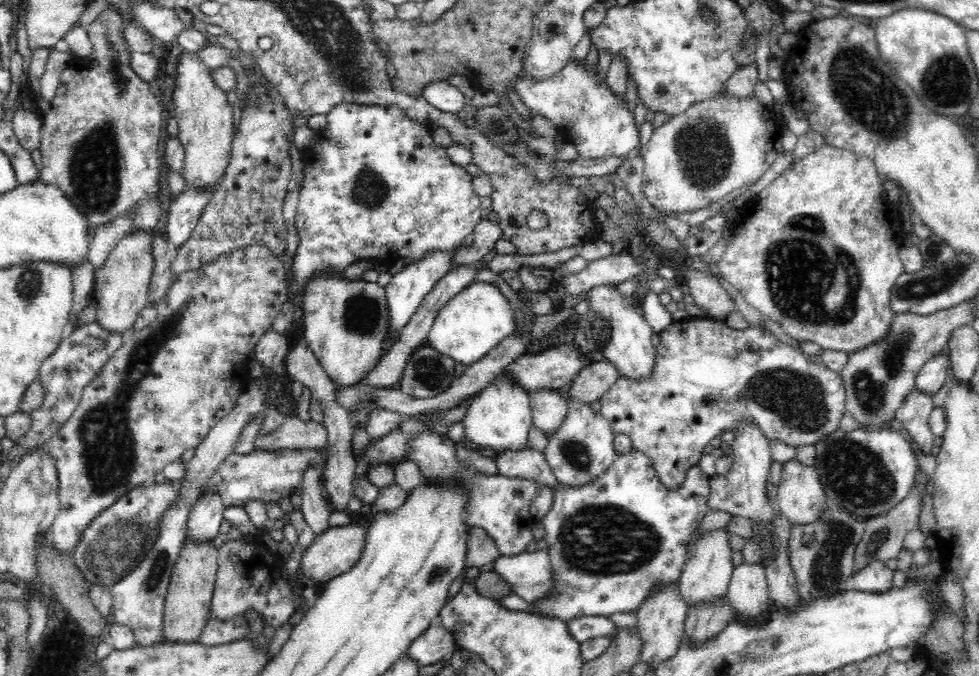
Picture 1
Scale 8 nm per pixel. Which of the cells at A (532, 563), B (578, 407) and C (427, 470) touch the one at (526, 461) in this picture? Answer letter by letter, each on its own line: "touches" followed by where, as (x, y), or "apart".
A: apart
B: touches (549, 467)
C: touches (522, 478)

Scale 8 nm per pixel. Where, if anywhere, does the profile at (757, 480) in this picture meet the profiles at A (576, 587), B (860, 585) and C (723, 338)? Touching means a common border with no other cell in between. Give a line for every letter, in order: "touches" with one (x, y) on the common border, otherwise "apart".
A: touches (709, 494)
B: apart
C: touches (757, 428)

